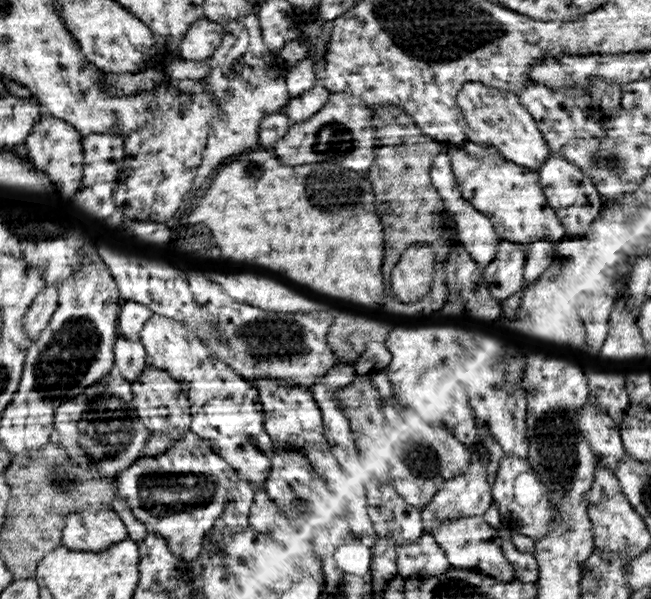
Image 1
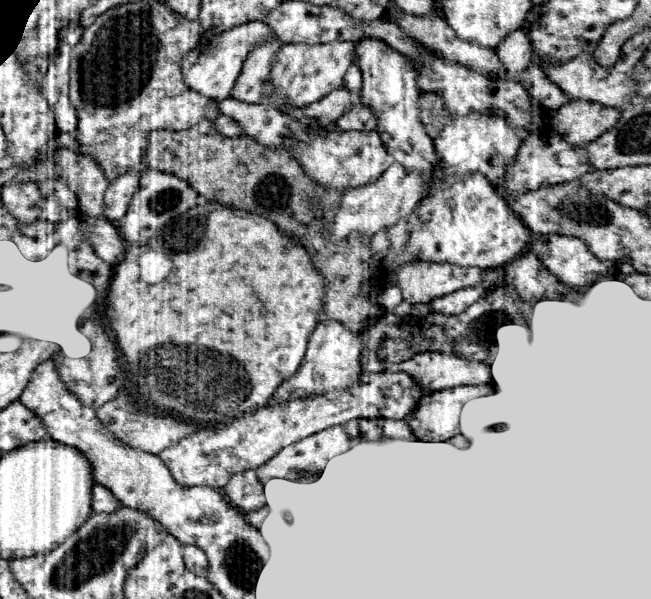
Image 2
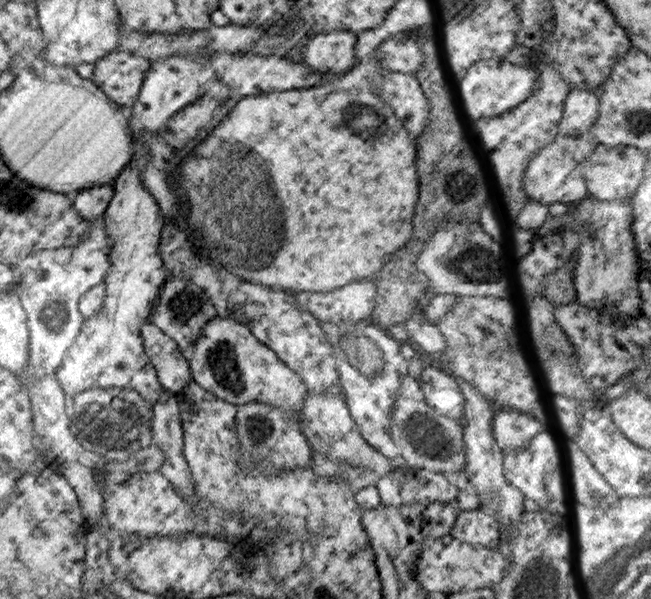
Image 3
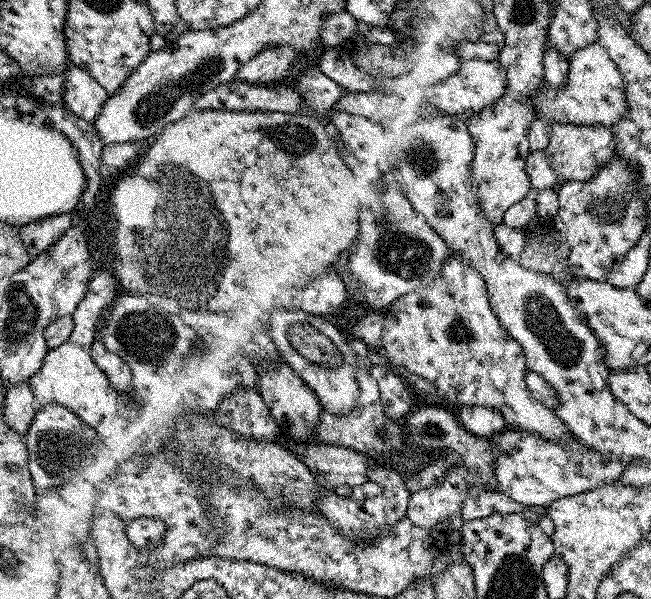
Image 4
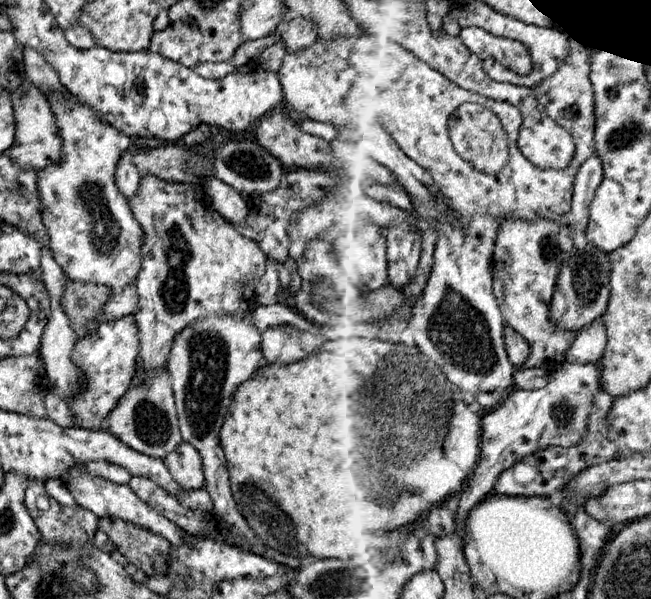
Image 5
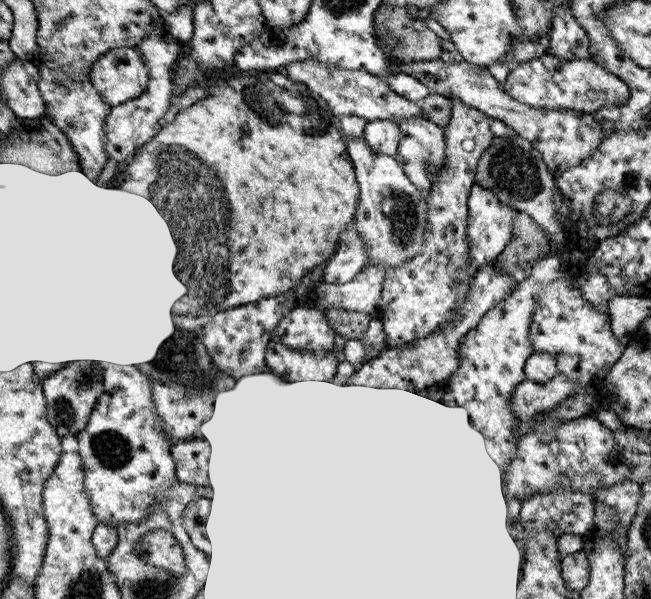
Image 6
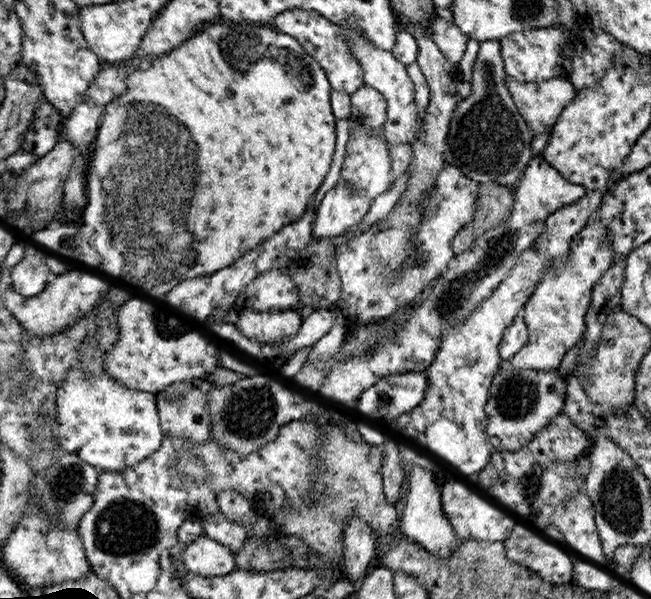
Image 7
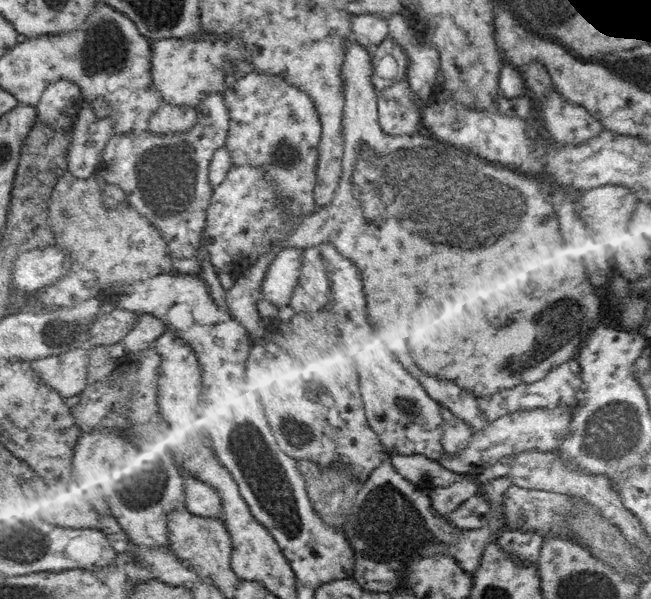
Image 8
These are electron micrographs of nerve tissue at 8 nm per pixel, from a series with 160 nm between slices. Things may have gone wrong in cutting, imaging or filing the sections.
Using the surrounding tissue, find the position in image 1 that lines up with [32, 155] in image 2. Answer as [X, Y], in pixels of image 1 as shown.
[320, 4]

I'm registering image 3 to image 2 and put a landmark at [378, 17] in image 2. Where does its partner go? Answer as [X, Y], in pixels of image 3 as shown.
[618, 200]

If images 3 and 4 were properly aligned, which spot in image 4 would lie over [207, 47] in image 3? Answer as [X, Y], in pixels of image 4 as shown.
[142, 74]

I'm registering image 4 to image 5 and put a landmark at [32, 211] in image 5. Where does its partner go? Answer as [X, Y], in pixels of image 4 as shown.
[615, 311]

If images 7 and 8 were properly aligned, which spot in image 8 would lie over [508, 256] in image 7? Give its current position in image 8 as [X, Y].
[275, 504]

